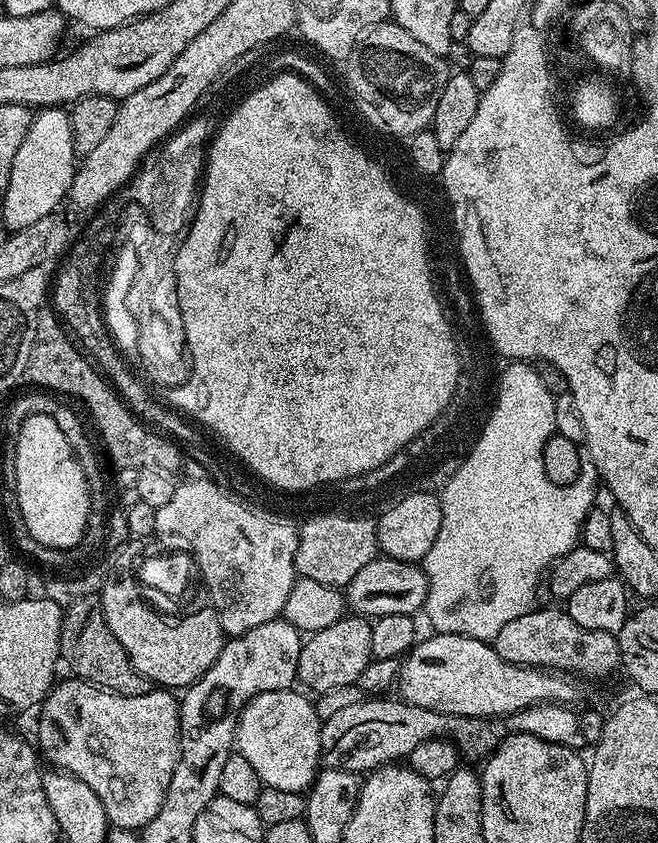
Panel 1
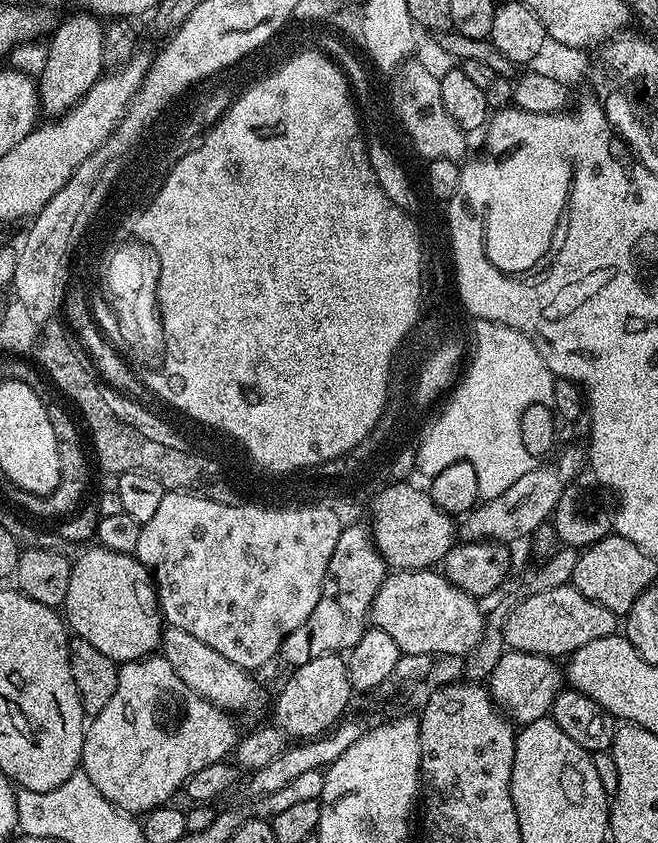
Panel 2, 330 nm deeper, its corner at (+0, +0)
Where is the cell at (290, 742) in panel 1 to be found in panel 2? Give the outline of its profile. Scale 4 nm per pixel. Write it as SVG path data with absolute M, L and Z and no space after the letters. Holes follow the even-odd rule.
M167 625L163 632L160 652L164 660L173 666L178 678L182 678L186 686L211 701L216 708L234 714L238 711L245 712L248 716L256 716L263 710L264 692L260 689L259 682L252 677L255 675L249 669L230 662L228 658L224 658L222 654L211 649L198 638L191 637L184 630Z

